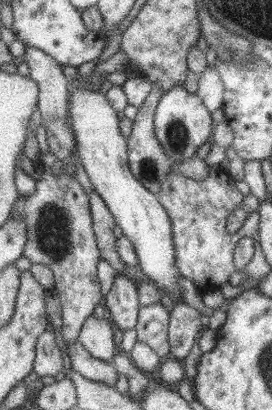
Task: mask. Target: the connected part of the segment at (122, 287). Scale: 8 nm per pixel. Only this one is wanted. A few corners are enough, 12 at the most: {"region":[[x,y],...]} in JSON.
{"region":[[117,275],[104,302],[122,332],[136,327],[137,288]]}

